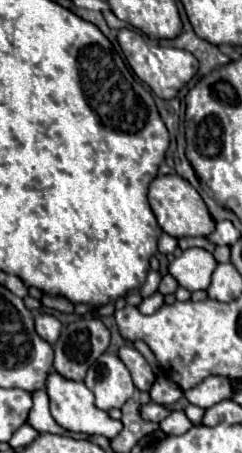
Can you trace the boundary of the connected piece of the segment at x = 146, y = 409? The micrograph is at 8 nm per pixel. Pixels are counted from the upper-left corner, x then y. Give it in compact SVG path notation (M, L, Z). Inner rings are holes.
M146 404L146 406L142 406L142 418L144 420L150 420L150 422L162 422L166 416L168 416L170 412L164 408L164 406L160 406L160 404Z

